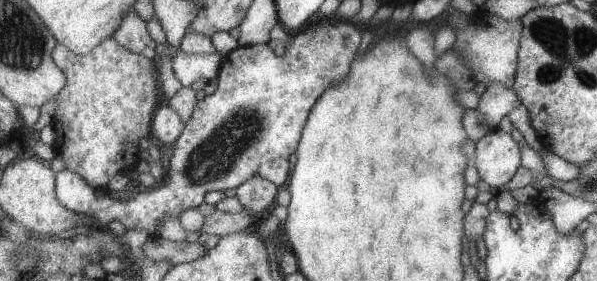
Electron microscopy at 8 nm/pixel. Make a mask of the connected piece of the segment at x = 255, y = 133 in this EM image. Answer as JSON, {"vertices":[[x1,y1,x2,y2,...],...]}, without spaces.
{"vertices":[[326,17,318,23,309,24,301,31,291,34,286,43,285,54,276,55,268,43,247,46,238,45,223,60,218,77,218,87,213,94,200,100,192,117,186,122,182,135,174,143,174,153,170,159,170,169,165,175,166,185,152,187,148,193,139,193,128,201,118,201,114,197,97,193,85,177,70,170,57,172,57,196,73,212,91,217,96,227,104,228,112,221,123,224,131,233,146,231,147,236,156,236,158,224,171,215,179,216,186,210,197,208,205,202,210,192,237,188,254,176,262,176,273,181,279,188,291,179,290,157,299,150,299,143,311,111,319,97,338,82,346,79,350,65,354,63,356,51,362,41,362,31,355,21]]}

